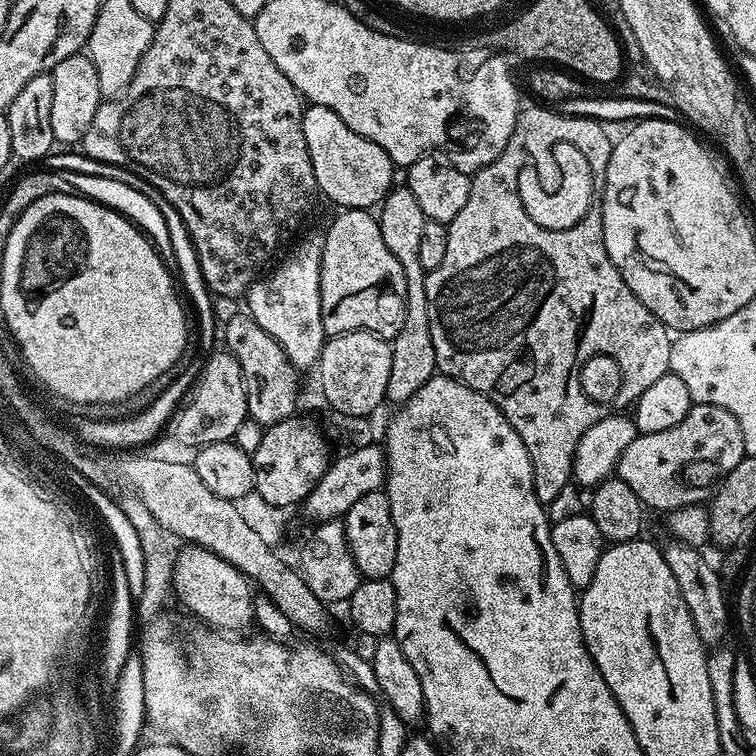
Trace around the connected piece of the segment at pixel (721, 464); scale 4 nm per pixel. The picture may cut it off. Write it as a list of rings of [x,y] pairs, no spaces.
[[[693,404],[678,426],[658,430],[658,434],[637,434],[634,442],[622,450],[615,475],[638,494],[645,509],[657,508],[667,514],[682,506],[704,504],[745,455],[742,426],[738,426],[738,418],[730,410],[713,404]]]

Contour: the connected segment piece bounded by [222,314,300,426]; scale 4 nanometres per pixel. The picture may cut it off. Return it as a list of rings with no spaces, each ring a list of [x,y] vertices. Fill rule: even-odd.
[[[241,314],[230,320],[222,328],[222,340],[226,343],[227,351],[242,366],[244,385],[246,386],[246,402],[248,403],[248,415],[254,422],[262,425],[277,424],[283,420],[289,420],[297,415],[296,395],[300,392],[300,380],[298,370],[286,358],[282,346],[254,318],[247,314]]]

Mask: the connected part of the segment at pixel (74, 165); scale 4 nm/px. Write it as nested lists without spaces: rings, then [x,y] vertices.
[[[60,150],[60,153],[58,152],[59,151],[47,157],[46,164],[49,169],[54,171],[76,171],[78,174],[94,174],[94,178],[111,178],[113,182],[122,182],[125,186],[130,186],[133,190],[138,190],[138,194],[146,194],[146,198],[150,198],[150,202],[154,202],[154,206],[158,206],[158,210],[162,210],[162,214],[169,220],[172,229],[172,233],[170,234],[170,246],[174,246],[174,258],[176,259],[174,268],[178,273],[179,283],[182,285],[182,288],[182,283],[184,283],[184,288],[188,291],[188,296],[192,299],[193,306],[196,307],[196,320],[200,323],[200,344],[202,347],[208,348],[207,350],[215,349],[218,344],[218,323],[215,318],[214,310],[212,309],[214,297],[212,293],[209,292],[206,282],[202,278],[202,270],[198,262],[196,247],[190,238],[186,222],[182,222],[182,214],[178,214],[174,210],[174,206],[170,206],[170,202],[166,202],[166,198],[160,191],[154,186],[150,186],[150,182],[138,178],[138,174],[134,174],[130,170],[119,168],[113,164],[92,160],[89,156],[85,156],[76,150]]]

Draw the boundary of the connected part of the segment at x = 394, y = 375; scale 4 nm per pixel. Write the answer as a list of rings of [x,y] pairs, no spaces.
[[[396,186],[379,205],[378,219],[386,247],[390,249],[390,254],[394,254],[394,258],[398,258],[406,274],[406,310],[399,321],[401,324],[396,337],[391,337],[390,340],[390,382],[386,382],[387,399],[393,400],[393,405],[399,406],[405,404],[418,390],[422,390],[422,386],[426,386],[429,378],[438,372],[434,358],[434,338],[430,338],[430,314],[424,285],[426,273],[418,259],[418,242],[422,238],[422,226],[426,217],[422,214],[422,206],[418,206],[411,190],[407,186]]]

